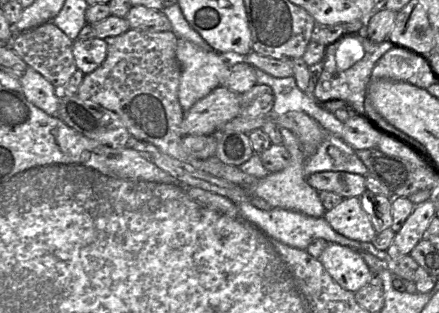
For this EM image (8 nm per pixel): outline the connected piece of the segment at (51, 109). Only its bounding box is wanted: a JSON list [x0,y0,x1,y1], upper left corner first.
[20,67,60,115]

